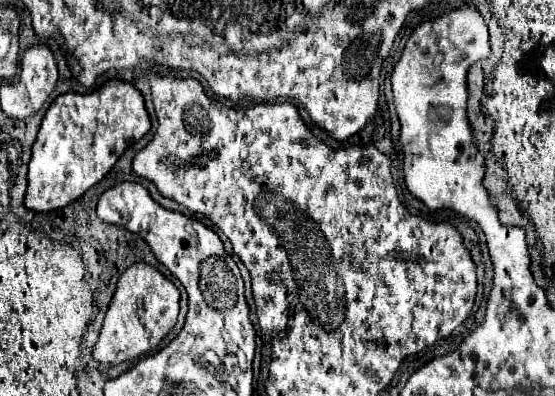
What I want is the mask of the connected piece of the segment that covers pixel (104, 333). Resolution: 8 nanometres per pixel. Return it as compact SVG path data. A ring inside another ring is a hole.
M148 263L130 265L118 279L116 293L106 311L106 319L100 329L98 341L94 345L92 357L98 363L118 365L122 361L130 361L148 353L176 325L176 317L180 309L178 301L180 301L180 291L156 267Z

